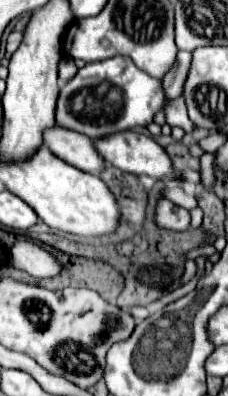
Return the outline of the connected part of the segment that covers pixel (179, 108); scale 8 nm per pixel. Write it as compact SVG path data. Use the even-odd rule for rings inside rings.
M178 97L176 101L172 101L172 105L166 105L166 123L170 127L178 125L184 131L192 131L194 129L192 121L186 115L186 105L184 105L184 99L182 97Z

